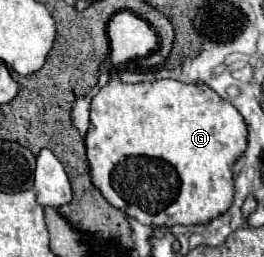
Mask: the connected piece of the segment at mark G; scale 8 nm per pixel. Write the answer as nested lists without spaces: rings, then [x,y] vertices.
[[[112,72],[110,82],[94,96],[92,108],[90,108],[90,128],[86,132],[86,156],[88,156],[88,168],[92,184],[102,192],[102,196],[118,210],[126,212],[130,218],[136,218],[140,224],[152,226],[152,228],[172,228],[176,224],[206,224],[212,218],[220,216],[228,210],[234,196],[234,162],[246,148],[246,124],[240,116],[240,112],[224,98],[220,98],[214,90],[210,90],[206,84],[184,84],[178,80],[156,80],[156,82],[144,82],[144,84],[124,84],[120,82],[118,74]]]

